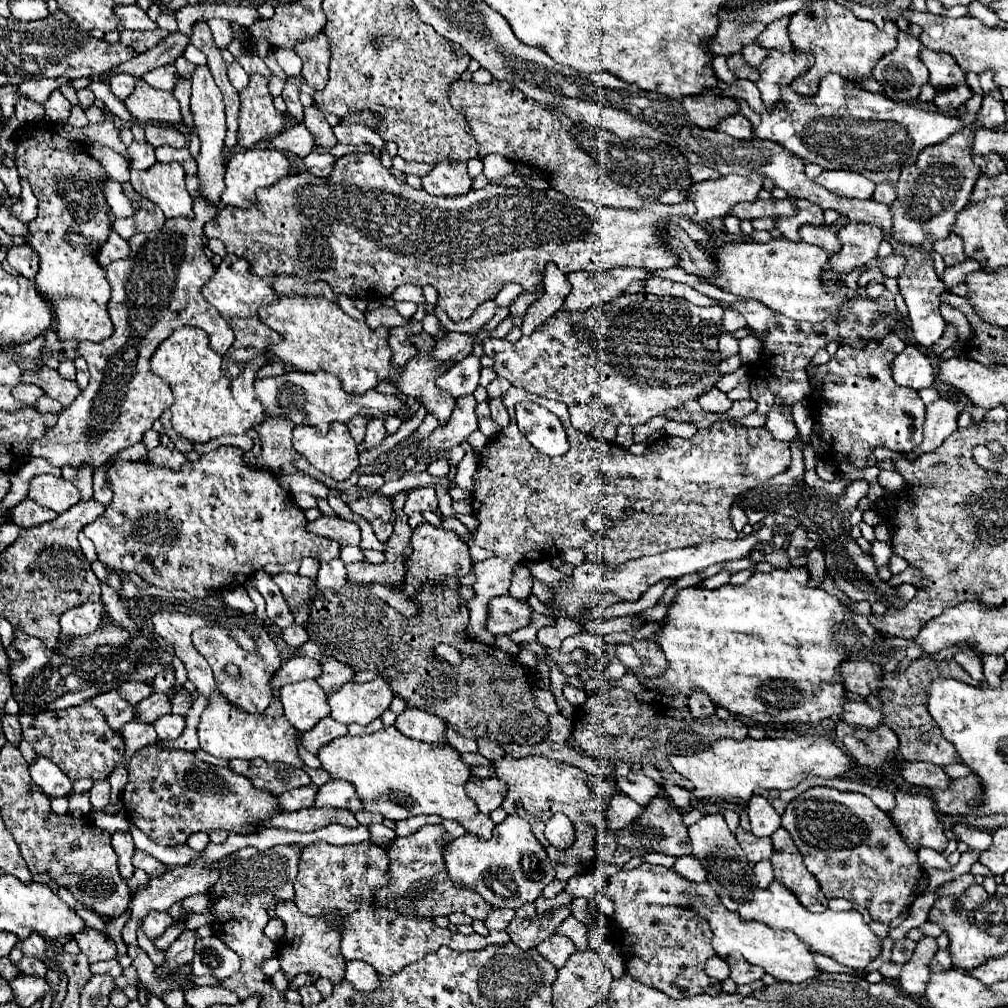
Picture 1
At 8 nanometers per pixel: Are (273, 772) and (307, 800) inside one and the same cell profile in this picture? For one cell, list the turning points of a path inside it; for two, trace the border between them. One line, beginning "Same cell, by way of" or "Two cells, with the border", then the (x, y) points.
Two cells, with the border (278, 798), (280, 795), (282, 795), (282, 793), (291, 791), (292, 789), (313, 785)

